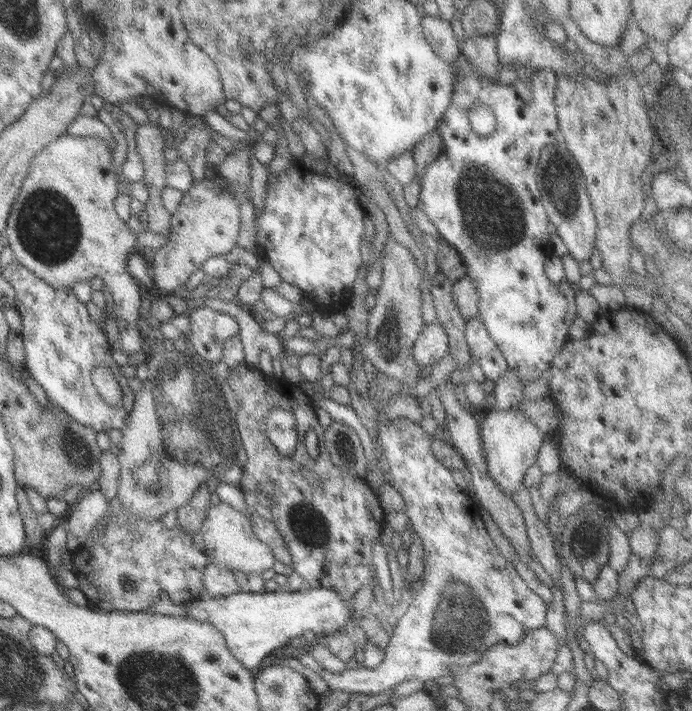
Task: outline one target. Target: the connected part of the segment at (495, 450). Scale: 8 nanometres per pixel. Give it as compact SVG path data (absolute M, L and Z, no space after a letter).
M520 406L507 410L485 408L479 414L481 446L487 473L491 480L511 497L522 486L522 478L529 466L534 465L543 434L520 411Z

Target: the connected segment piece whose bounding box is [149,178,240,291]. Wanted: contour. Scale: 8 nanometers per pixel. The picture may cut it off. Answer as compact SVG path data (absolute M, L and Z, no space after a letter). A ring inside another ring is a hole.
M204 178L182 193L172 222L166 244L154 251L149 264L153 268L154 290L174 291L183 288L188 276L199 269L207 258L229 253L238 238L239 207L231 193Z

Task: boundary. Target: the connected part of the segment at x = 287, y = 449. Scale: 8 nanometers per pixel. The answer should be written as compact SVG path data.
M273 407L264 418L265 436L275 450L283 456L294 453L297 433L293 415L285 409Z

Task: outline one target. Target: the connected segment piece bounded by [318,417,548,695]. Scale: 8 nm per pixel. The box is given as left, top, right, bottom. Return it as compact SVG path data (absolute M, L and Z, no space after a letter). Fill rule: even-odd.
M400 417L393 421L379 419L376 442L387 463L390 485L400 494L404 502L404 513L409 527L419 537L422 552L423 572L412 588L413 597L405 613L392 626L391 635L381 663L373 669L366 667L347 669L331 674L321 669L319 678L328 691L341 691L361 695L383 693L401 684L403 680L419 680L428 685L434 678L445 676L453 667L467 667L477 663L483 652L496 644L517 644L526 632L545 626L547 606L521 580L511 564L499 554L490 536L486 533L479 516L479 508L462 491L455 481L451 469L441 466L433 456L428 435L409 419Z

